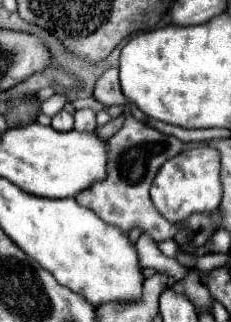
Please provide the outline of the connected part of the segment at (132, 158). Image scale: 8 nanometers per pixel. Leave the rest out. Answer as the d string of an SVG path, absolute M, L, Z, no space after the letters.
M125 108L125 116L127 120L123 128L113 138L109 138L109 176L107 180L93 184L89 190L83 190L81 194L77 194L75 200L81 206L91 208L103 222L117 226L121 232L127 234L133 228L139 228L141 234L149 234L155 242L173 238L181 226L189 226L195 232L207 228L211 224L209 214L207 216L195 214L193 218L187 218L181 224L171 224L155 210L149 198L149 188L151 188L151 182L157 170L163 166L165 160L185 150L185 142L177 138L167 138L165 134L145 126L143 122L135 120L127 108Z

